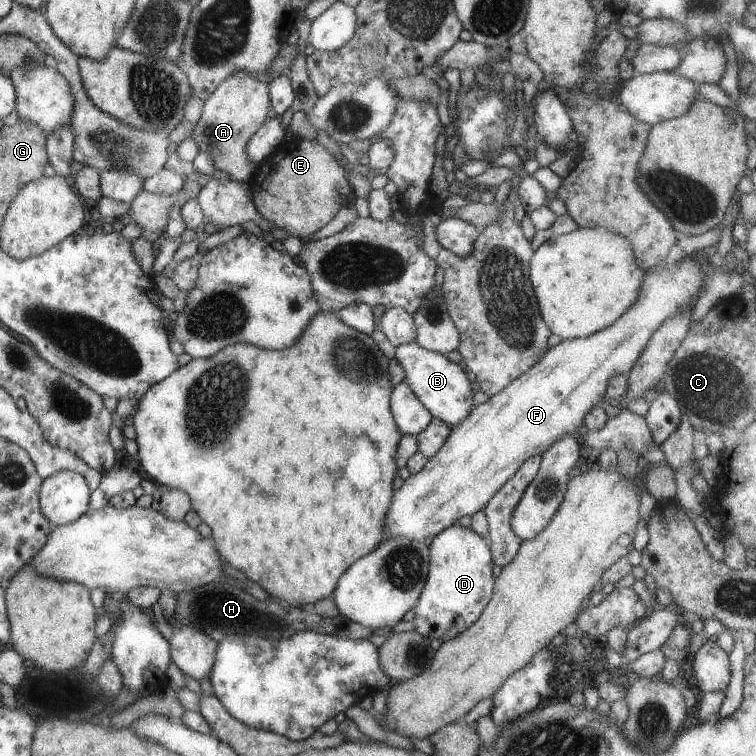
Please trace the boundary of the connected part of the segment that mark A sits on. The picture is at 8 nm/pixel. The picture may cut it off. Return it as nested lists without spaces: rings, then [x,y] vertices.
[[[235,71],[222,80],[203,101],[201,116],[194,124],[190,138],[212,162],[215,175],[226,175],[242,183],[248,183],[257,166],[250,163],[245,147],[251,135],[265,122],[267,106],[271,104],[268,83],[258,81],[241,71]]]

